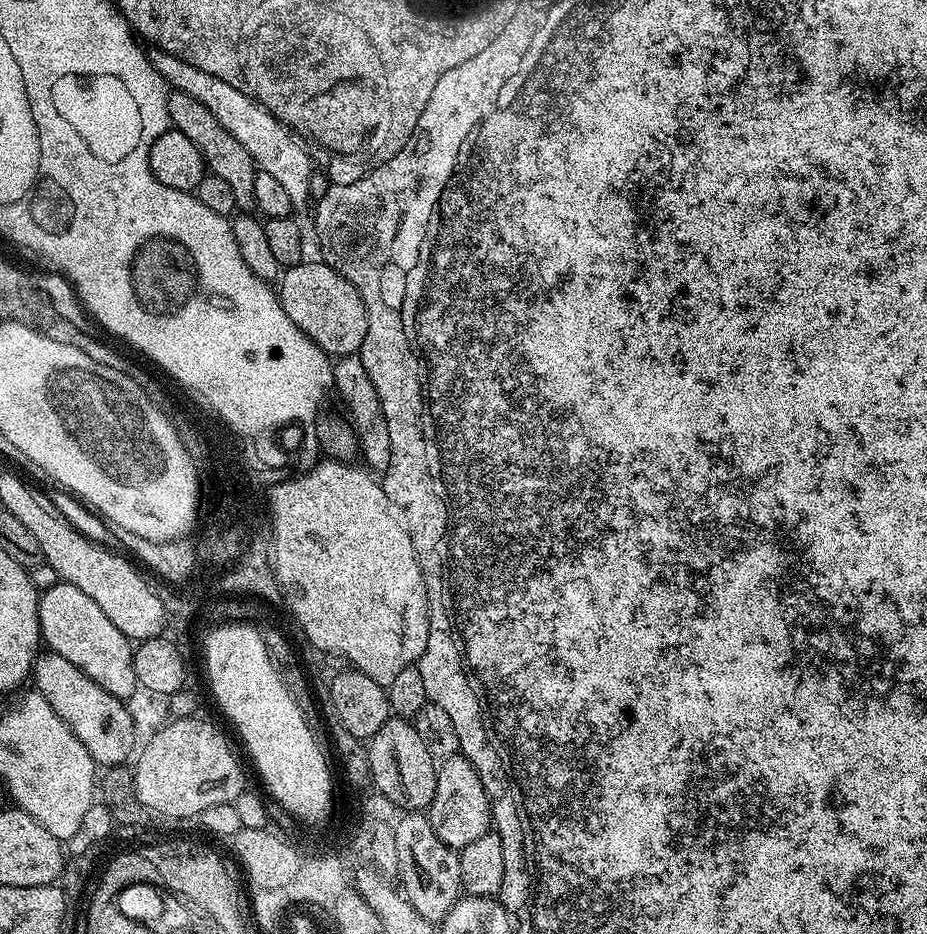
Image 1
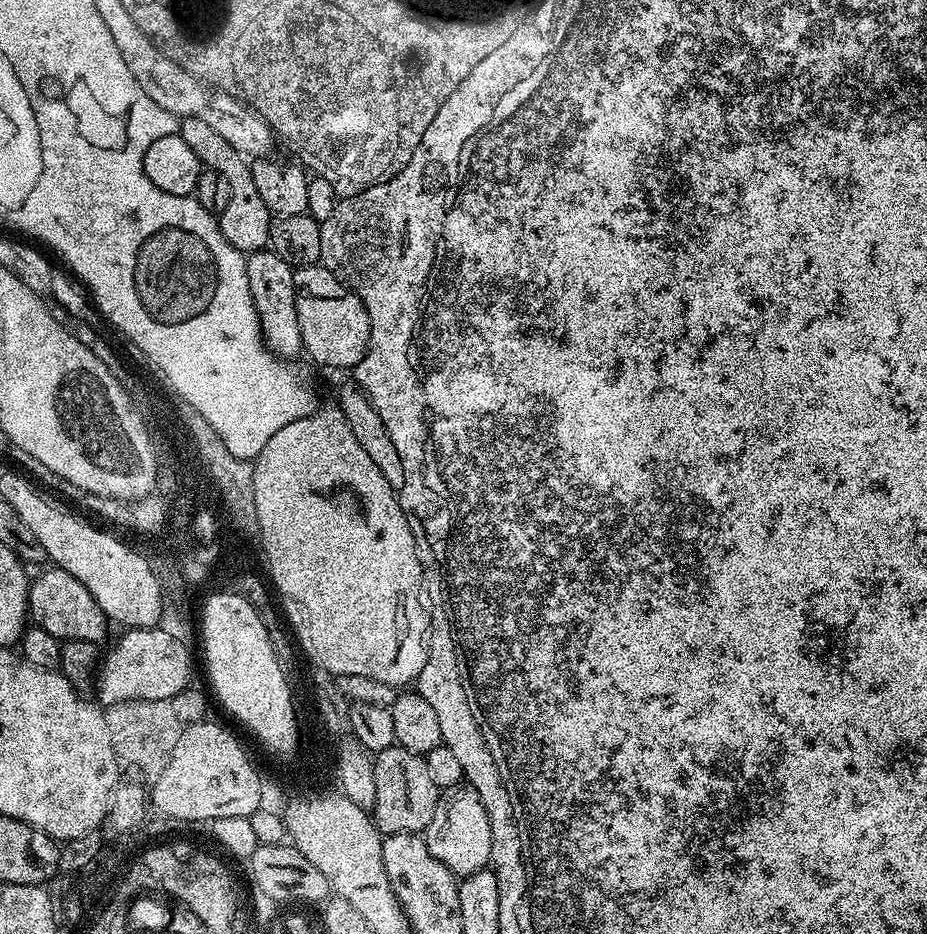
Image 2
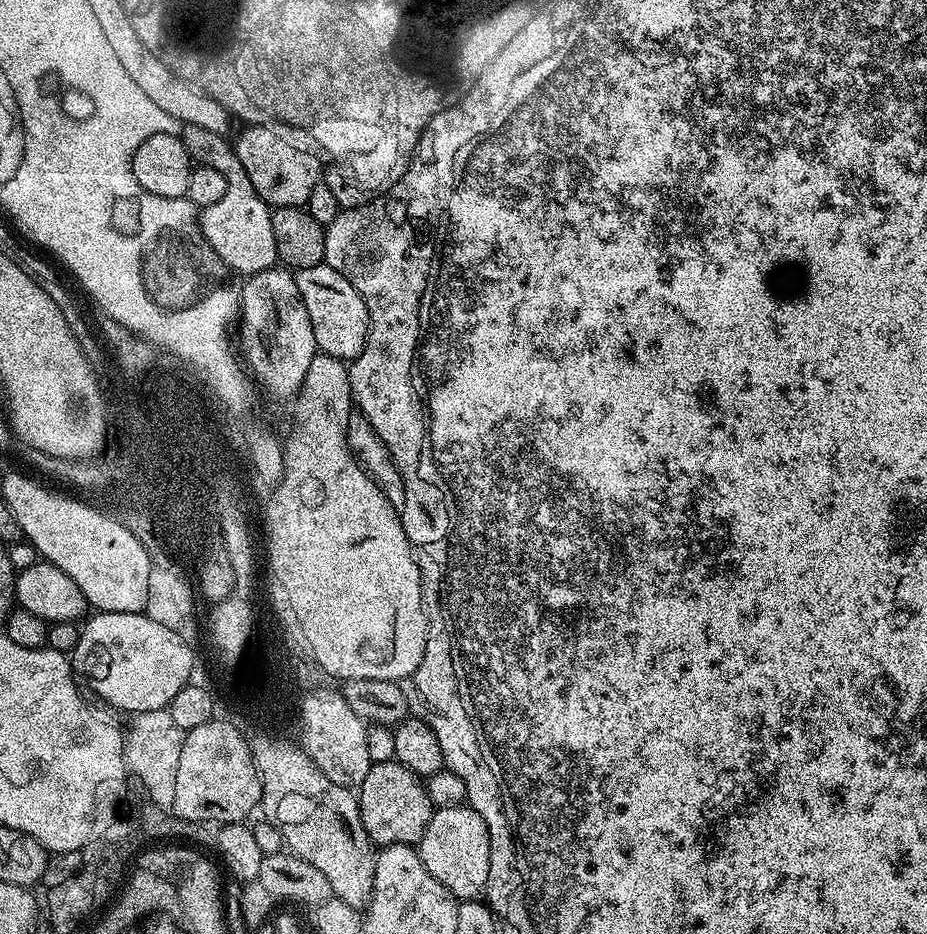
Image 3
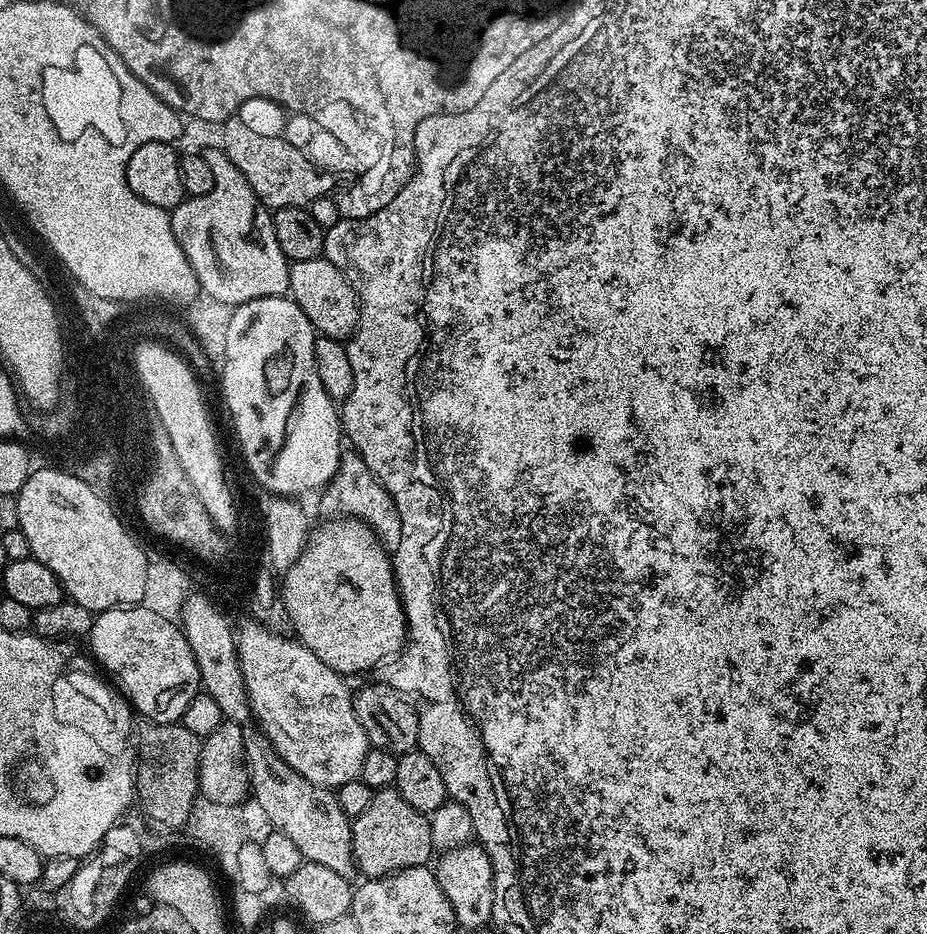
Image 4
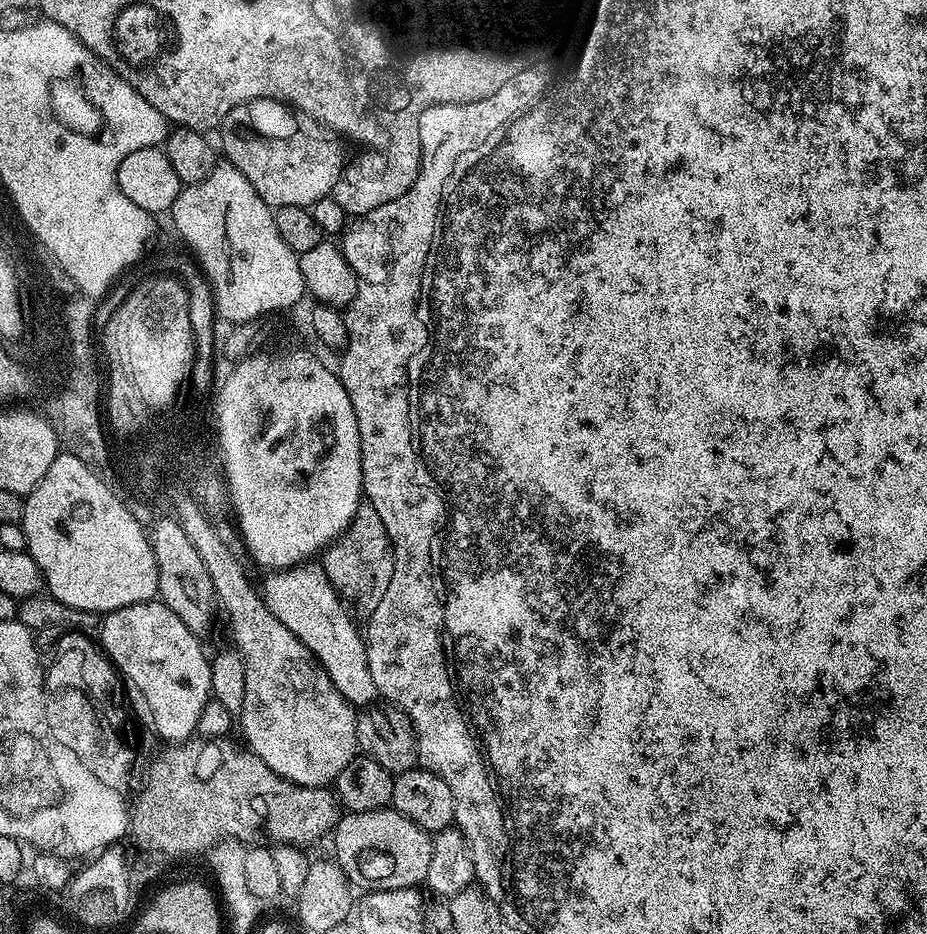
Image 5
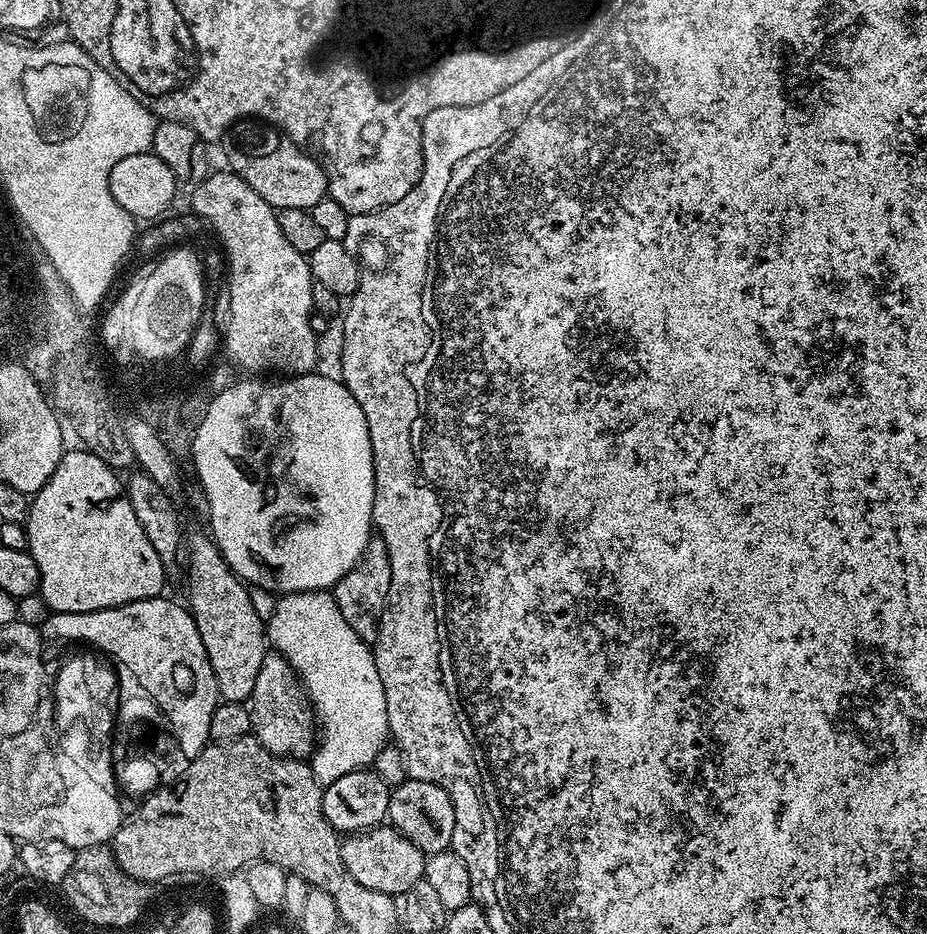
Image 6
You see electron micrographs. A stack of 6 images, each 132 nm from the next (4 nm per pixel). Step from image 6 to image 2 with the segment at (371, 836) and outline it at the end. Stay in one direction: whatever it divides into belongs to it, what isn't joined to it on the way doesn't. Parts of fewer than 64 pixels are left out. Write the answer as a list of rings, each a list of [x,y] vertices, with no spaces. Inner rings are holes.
[[[393,746],[375,753],[372,765],[376,807],[371,809],[370,815],[376,827],[384,834],[425,832],[430,826],[430,818],[434,818],[442,804],[442,790],[434,778],[430,778],[427,759],[421,753]]]

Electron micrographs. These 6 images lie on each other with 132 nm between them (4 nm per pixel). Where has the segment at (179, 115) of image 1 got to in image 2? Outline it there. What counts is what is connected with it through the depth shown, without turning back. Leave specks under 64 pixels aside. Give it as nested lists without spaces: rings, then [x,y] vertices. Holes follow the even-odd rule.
[[[198,118],[181,119],[178,135],[182,142],[186,142],[186,146],[190,146],[190,150],[194,150],[204,168],[218,170],[218,174],[224,175],[226,182],[230,182],[230,202],[226,205],[226,210],[218,216],[218,223],[226,242],[230,242],[230,246],[245,254],[267,249],[268,231],[273,215],[269,212],[266,202],[262,202],[258,189],[254,186],[252,166],[245,153],[230,146],[226,138],[221,138],[215,130],[210,130],[206,122],[198,122]]]

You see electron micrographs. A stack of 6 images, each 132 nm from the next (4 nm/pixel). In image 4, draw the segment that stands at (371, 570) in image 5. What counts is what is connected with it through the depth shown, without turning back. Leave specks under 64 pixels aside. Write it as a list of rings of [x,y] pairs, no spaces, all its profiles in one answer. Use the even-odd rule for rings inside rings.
[[[355,450],[341,451],[338,470],[332,481],[323,489],[322,495],[325,502],[336,511],[333,513],[344,518],[355,518],[370,525],[385,548],[394,550],[398,542],[402,542],[402,518],[398,518],[398,506],[394,498],[390,498],[386,486],[378,482],[370,466],[362,462],[362,458]]]

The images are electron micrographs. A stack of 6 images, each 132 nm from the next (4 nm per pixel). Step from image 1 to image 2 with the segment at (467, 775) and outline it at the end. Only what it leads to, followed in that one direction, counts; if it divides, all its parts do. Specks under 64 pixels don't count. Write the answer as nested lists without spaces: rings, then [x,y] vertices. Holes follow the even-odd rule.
[[[460,786],[447,793],[442,810],[437,810],[434,818],[430,818],[430,826],[422,835],[430,854],[434,854],[434,858],[438,858],[438,862],[442,862],[442,866],[449,868],[457,878],[474,874],[491,861],[490,818],[486,806],[482,806],[482,798],[467,787]]]

